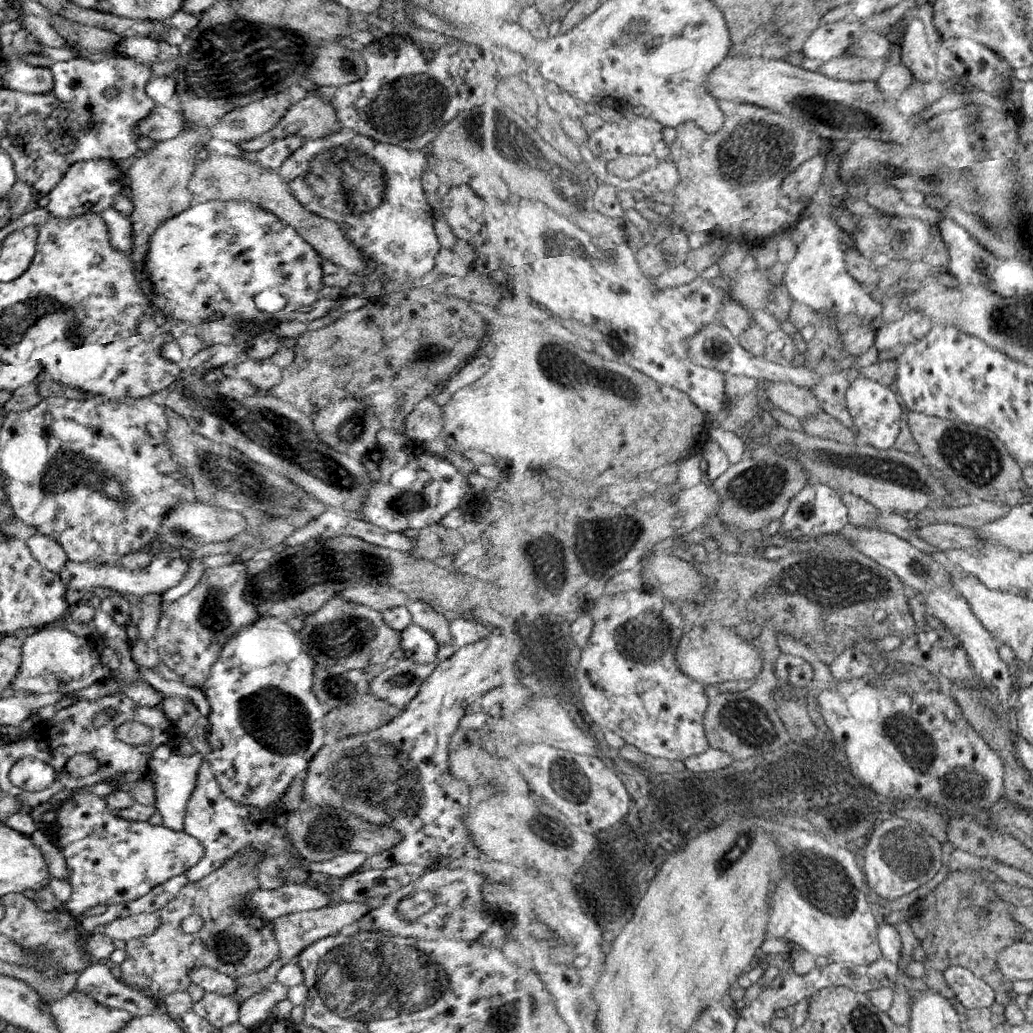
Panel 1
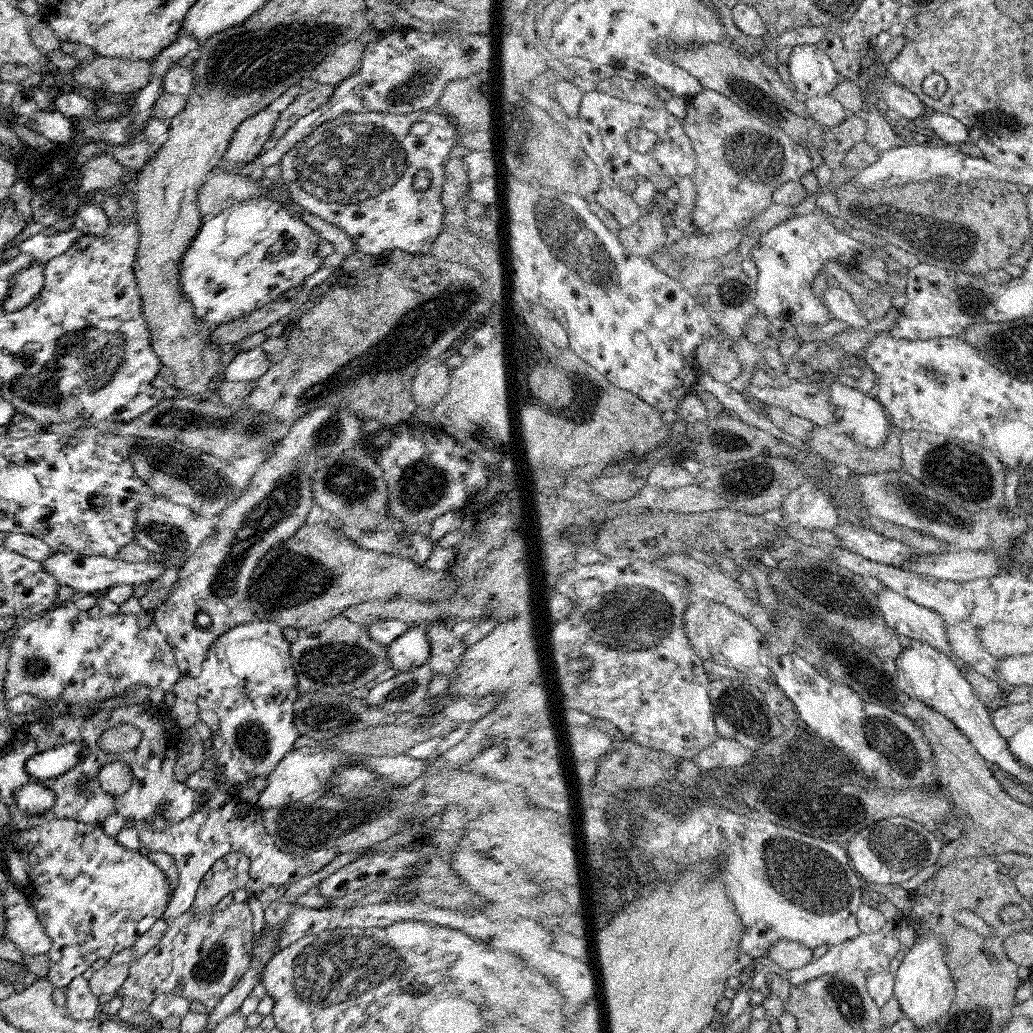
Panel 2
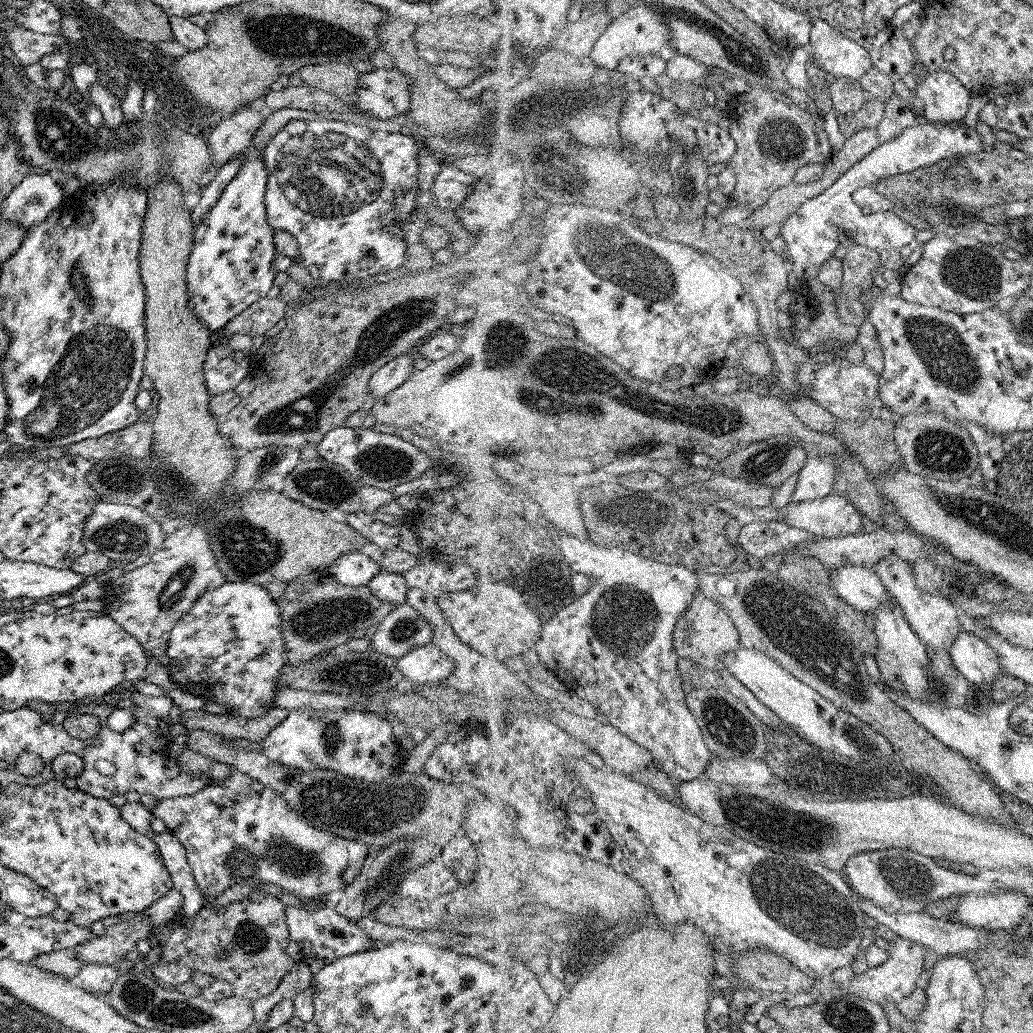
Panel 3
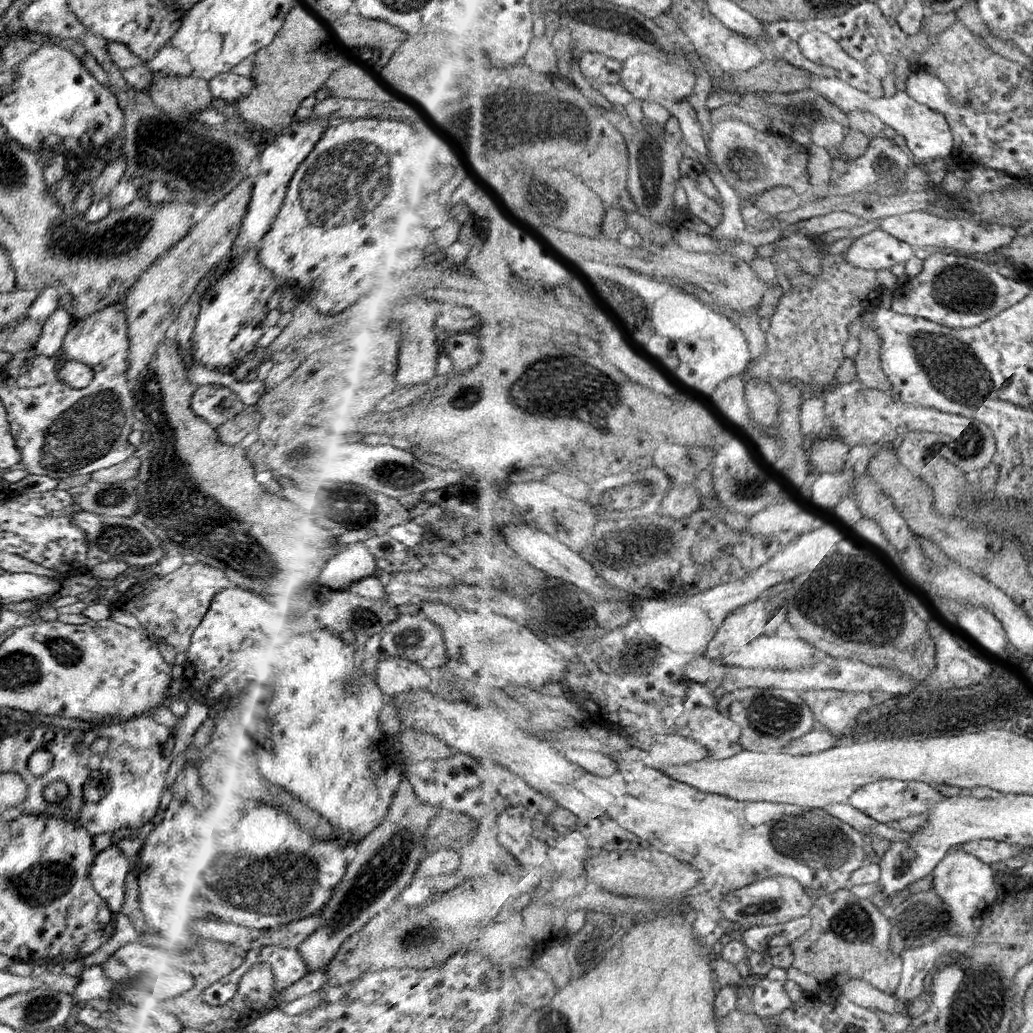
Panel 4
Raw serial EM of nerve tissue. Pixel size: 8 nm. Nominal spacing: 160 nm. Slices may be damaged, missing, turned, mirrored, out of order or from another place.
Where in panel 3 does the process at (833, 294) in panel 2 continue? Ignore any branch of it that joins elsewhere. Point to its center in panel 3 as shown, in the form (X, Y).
(977, 366)

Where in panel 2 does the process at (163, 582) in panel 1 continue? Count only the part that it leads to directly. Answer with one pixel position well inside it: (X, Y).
(85, 574)

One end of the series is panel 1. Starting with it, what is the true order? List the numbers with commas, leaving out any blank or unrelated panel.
1, 2, 3, 4

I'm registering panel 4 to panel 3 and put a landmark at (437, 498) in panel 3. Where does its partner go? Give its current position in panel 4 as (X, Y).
(440, 516)

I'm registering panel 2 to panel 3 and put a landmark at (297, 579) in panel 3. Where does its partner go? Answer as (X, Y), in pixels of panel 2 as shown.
(319, 619)

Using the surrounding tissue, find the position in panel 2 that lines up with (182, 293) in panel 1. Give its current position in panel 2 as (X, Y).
(197, 310)

